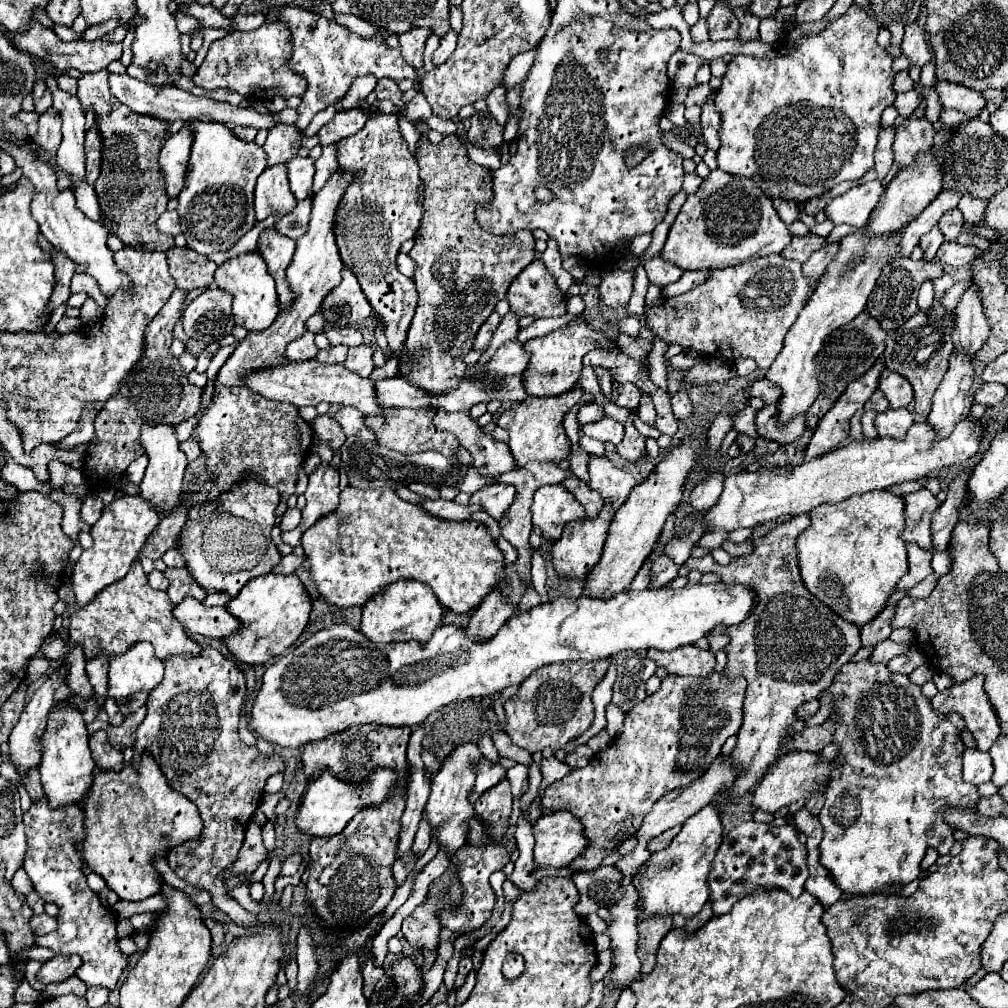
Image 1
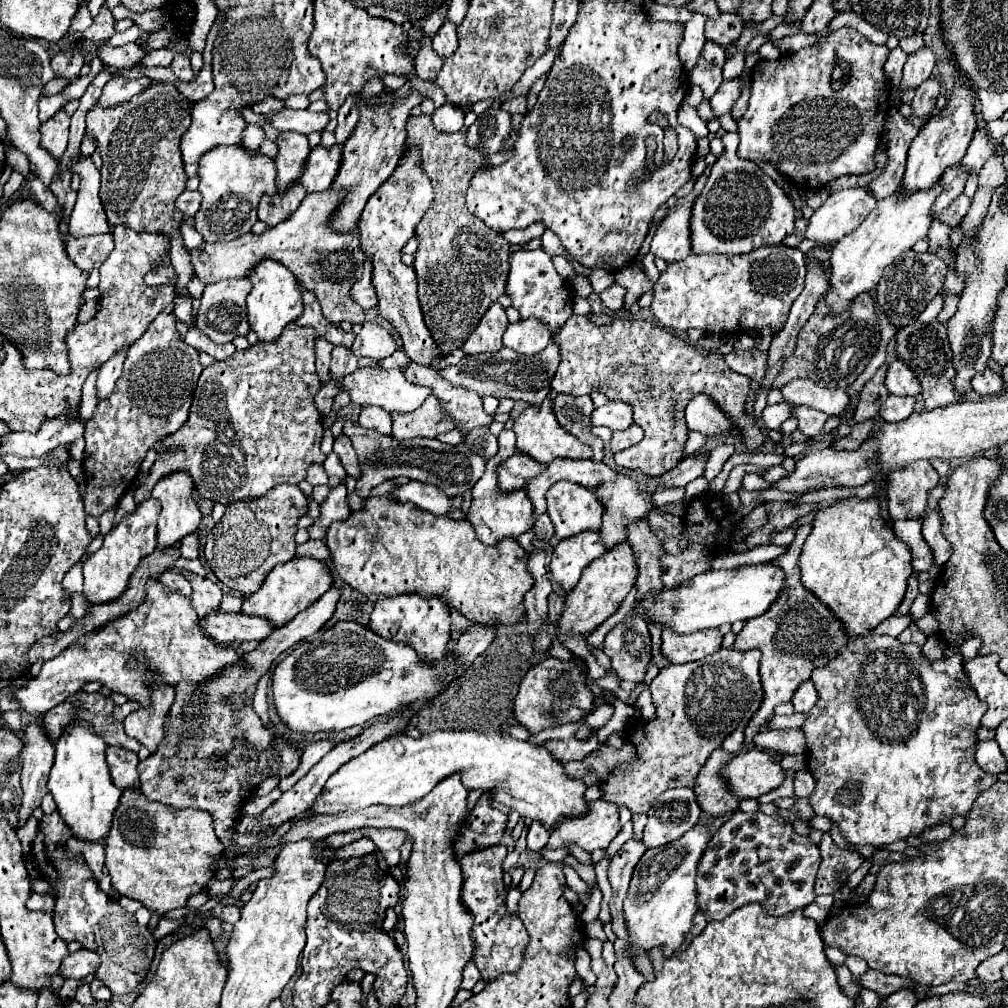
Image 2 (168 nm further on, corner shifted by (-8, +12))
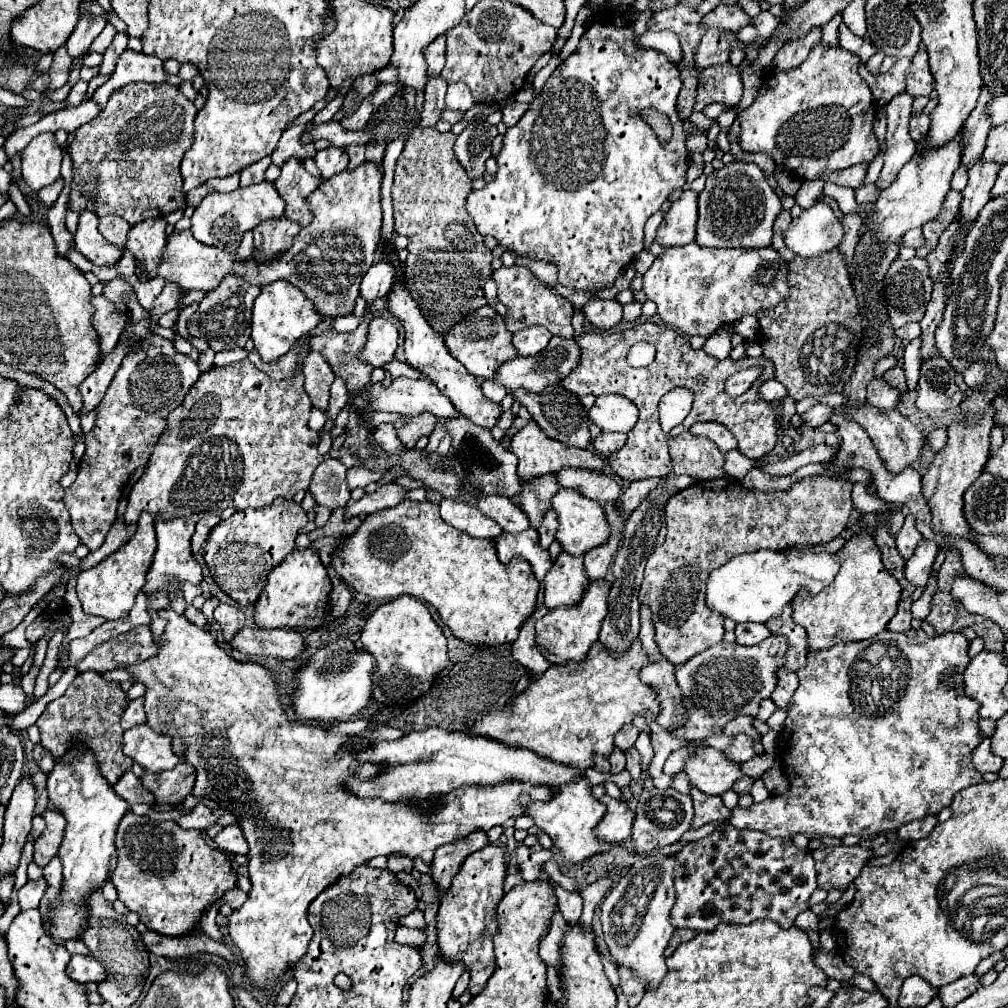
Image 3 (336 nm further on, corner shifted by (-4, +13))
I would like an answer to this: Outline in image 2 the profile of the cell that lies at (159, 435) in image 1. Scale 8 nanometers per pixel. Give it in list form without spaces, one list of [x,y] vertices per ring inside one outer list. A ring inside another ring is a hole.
[[[176,472],[162,478],[152,496],[160,502],[162,512],[158,516],[158,548],[172,548],[184,536],[192,534],[200,526],[200,510],[192,500],[192,480],[184,472]]]

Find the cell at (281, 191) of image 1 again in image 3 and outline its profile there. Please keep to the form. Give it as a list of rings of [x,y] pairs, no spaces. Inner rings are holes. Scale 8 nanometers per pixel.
[[[278,217],[278,219],[266,219],[254,229],[254,247],[262,249],[264,257],[270,259],[278,255],[280,251],[288,249],[292,245],[292,237],[302,229],[300,223]]]

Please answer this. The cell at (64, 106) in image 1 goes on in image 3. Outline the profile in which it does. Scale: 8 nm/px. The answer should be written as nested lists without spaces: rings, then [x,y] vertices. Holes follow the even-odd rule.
[[[90,209],[80,213],[78,229],[74,233],[74,247],[96,265],[114,265],[122,257],[120,249],[104,241],[98,231],[98,215]]]

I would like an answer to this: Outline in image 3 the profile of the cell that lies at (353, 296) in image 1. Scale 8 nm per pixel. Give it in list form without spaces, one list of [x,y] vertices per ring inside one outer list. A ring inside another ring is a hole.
[[[380,261],[374,263],[368,273],[362,279],[360,285],[360,297],[370,305],[376,299],[382,299],[390,293],[392,289],[392,281],[394,281],[394,269],[388,261]]]

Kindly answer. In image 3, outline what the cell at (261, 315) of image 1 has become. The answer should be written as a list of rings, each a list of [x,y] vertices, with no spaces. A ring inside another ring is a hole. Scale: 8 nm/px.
[[[278,279],[262,287],[260,295],[254,301],[252,309],[252,341],[256,351],[262,355],[264,361],[276,361],[280,355],[288,353],[292,343],[304,335],[308,335],[322,319],[318,317],[316,309],[310,305],[306,295],[292,283]]]

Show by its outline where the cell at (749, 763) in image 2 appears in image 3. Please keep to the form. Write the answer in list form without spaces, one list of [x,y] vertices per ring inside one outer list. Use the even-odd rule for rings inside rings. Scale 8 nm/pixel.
[[[712,747],[698,749],[696,755],[686,763],[684,771],[690,777],[690,785],[698,787],[706,795],[722,795],[744,777],[742,765]]]

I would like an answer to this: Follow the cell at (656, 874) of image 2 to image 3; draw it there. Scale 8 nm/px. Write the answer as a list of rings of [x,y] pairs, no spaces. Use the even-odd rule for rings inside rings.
[[[676,855],[638,857],[602,903],[602,931],[610,955],[618,965],[634,969],[646,987],[656,987],[668,973],[664,949],[676,931],[670,923],[670,911],[676,903],[674,873]]]

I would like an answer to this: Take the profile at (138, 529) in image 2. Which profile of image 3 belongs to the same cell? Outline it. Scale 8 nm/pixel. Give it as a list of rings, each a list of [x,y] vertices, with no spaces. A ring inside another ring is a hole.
[[[144,511],[140,515],[136,533],[118,551],[114,551],[108,559],[100,561],[98,565],[94,565],[90,569],[84,569],[78,575],[76,591],[78,591],[78,597],[82,601],[82,609],[90,615],[104,617],[106,621],[126,617],[134,605],[138,591],[142,591],[142,587],[146,583],[146,571],[150,569],[154,551],[156,551],[154,517]]]

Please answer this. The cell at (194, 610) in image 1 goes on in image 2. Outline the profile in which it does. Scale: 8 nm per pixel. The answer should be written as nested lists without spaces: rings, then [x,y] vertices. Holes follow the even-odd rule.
[[[210,614],[206,620],[200,622],[202,628],[220,644],[230,646],[230,644],[240,644],[246,640],[254,640],[254,642],[262,642],[264,638],[268,638],[274,630],[274,626],[264,620],[264,618],[250,618],[246,614]]]

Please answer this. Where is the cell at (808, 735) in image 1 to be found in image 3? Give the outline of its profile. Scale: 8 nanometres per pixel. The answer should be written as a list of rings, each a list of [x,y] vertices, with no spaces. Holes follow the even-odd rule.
[[[736,735],[732,745],[726,749],[726,753],[728,753],[728,757],[732,757],[732,761],[744,763],[756,755],[754,743],[756,743],[756,739],[752,739],[748,735]]]

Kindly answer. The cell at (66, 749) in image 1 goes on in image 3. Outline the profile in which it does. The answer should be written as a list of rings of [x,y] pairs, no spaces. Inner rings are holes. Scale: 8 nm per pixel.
[[[74,745],[68,755],[72,755],[72,759],[62,757],[48,773],[48,787],[46,787],[50,803],[54,803],[66,819],[64,841],[58,851],[64,865],[64,881],[60,899],[52,913],[52,929],[48,929],[50,937],[56,943],[78,939],[80,931],[84,929],[86,925],[84,897],[92,889],[100,889],[106,881],[110,881],[110,871],[116,865],[116,847],[114,847],[116,825],[120,823],[120,817],[130,809],[130,805],[114,793],[112,785],[104,781],[104,777],[100,777],[102,773],[90,749]]]

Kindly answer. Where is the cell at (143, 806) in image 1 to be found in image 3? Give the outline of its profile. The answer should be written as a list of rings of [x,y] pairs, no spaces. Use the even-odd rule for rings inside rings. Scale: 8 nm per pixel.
[[[128,811],[116,831],[118,863],[112,883],[118,899],[146,923],[164,935],[188,933],[198,925],[200,913],[226,889],[236,887],[236,873],[224,851],[210,847],[200,829],[182,829],[174,821],[152,823],[144,815]]]

